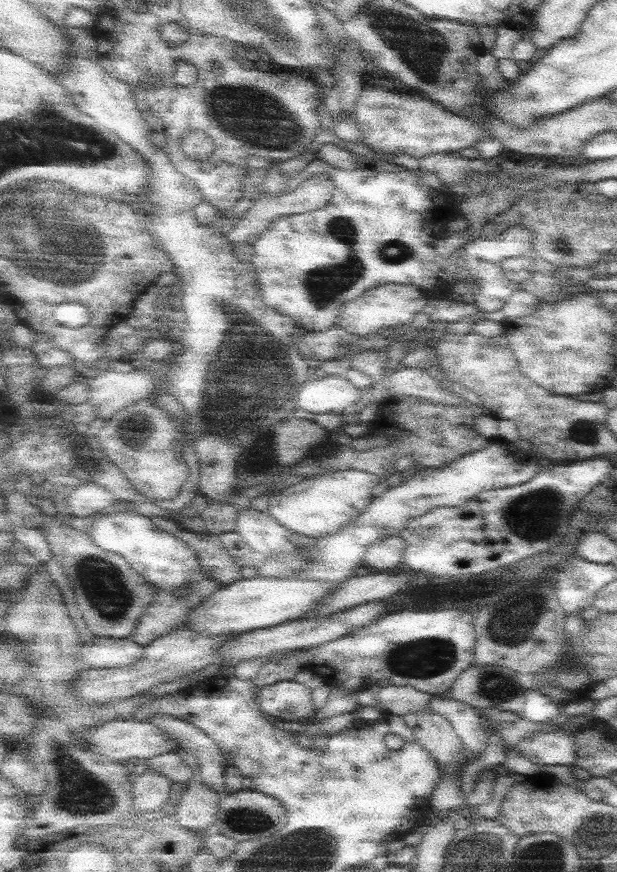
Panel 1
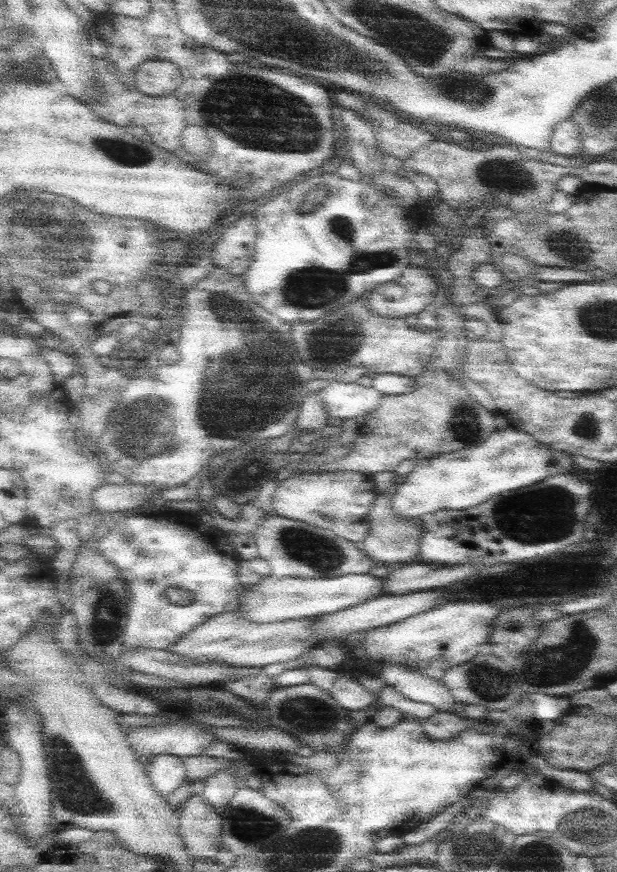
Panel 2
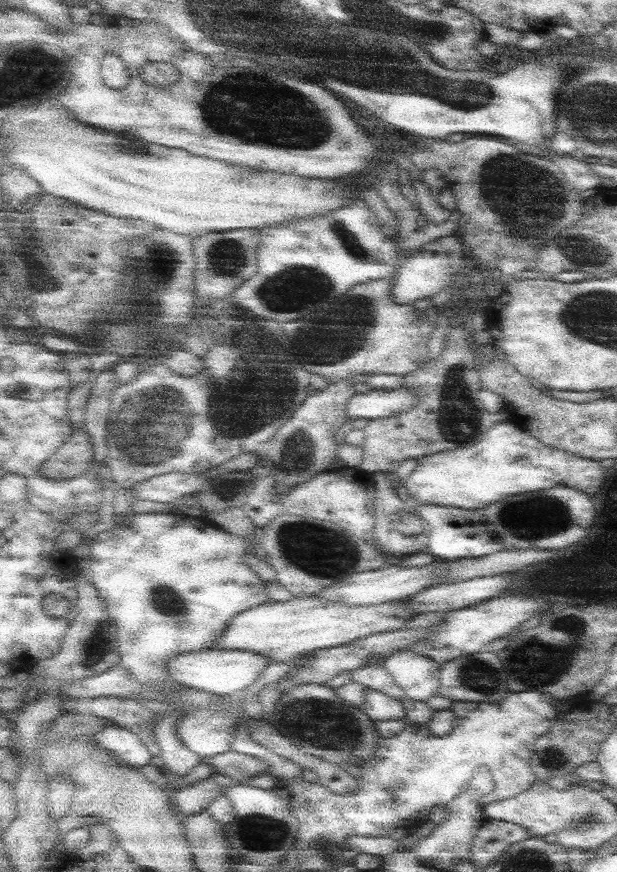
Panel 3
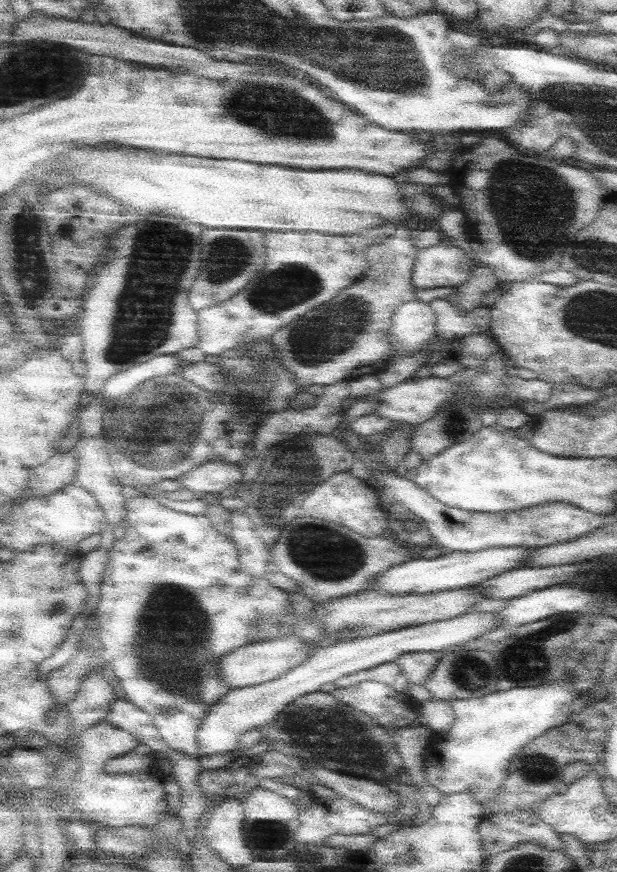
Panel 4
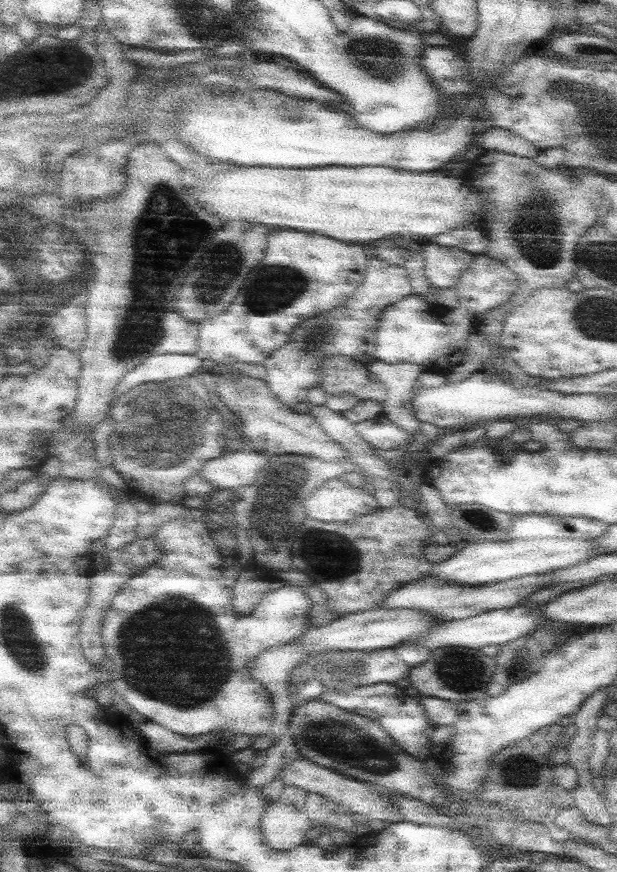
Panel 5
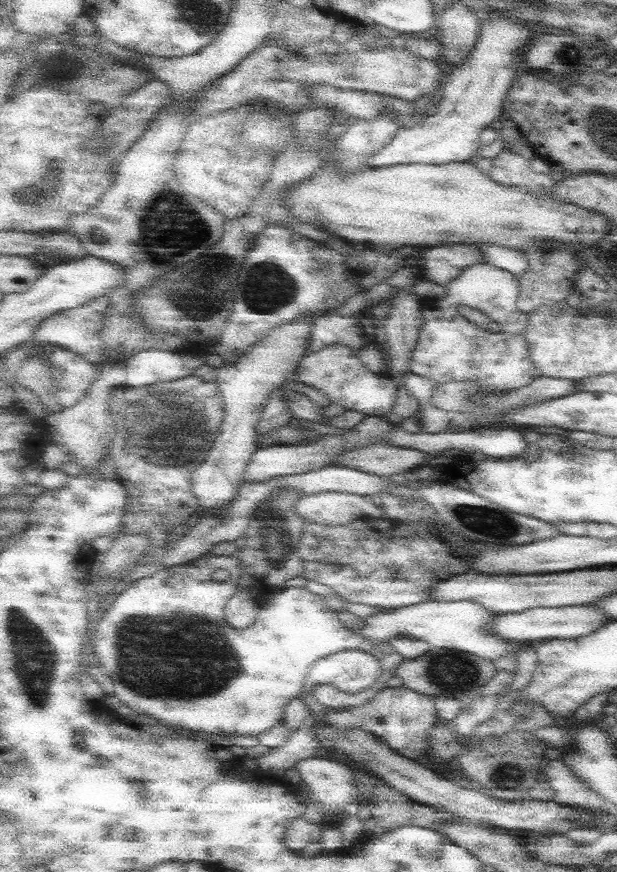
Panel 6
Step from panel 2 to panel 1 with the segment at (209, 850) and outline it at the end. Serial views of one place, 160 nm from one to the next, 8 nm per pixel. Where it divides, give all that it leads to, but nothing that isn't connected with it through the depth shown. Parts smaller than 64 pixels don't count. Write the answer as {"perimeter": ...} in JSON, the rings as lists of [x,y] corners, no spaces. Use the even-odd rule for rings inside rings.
{"perimeter":[[[198,772],[186,785],[174,808],[178,823],[182,828],[194,832],[214,831],[220,806],[219,794],[201,779]]]}

